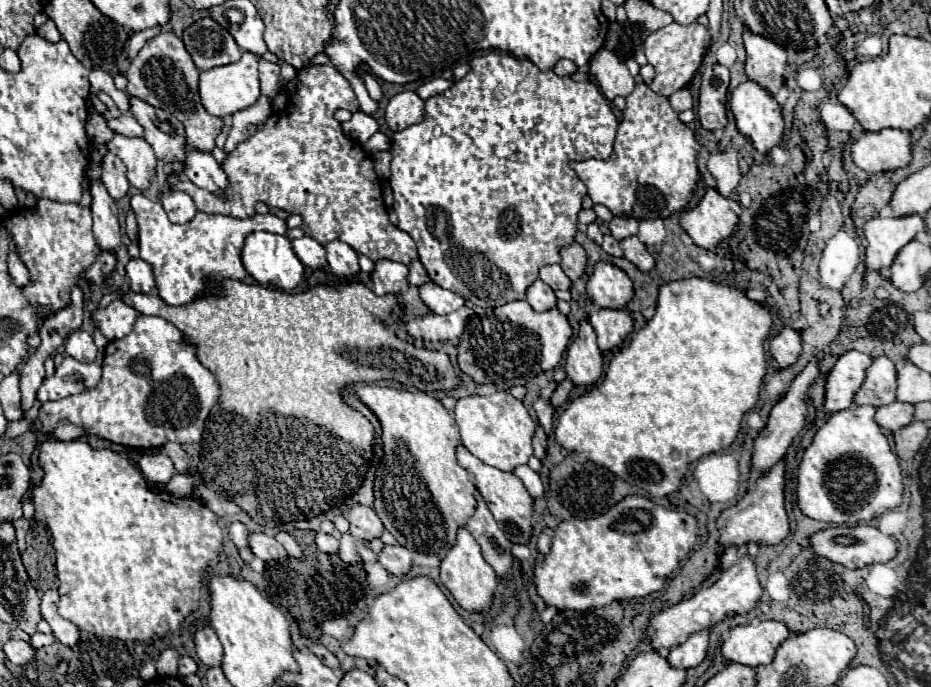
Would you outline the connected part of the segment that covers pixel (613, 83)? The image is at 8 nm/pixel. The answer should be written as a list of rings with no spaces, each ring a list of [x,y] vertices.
[[[601,48],[591,58],[589,66],[607,100],[613,100],[617,96],[627,98],[635,90],[635,80],[629,74],[629,68],[623,60],[619,60],[619,56],[613,50]]]

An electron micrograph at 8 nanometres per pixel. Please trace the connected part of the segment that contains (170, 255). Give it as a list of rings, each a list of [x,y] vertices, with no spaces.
[[[143,194],[131,198],[131,208],[139,224],[139,250],[141,250],[139,256],[153,266],[159,296],[167,304],[189,302],[187,290],[193,290],[193,300],[201,296],[201,292],[205,290],[205,278],[211,282],[219,282],[227,278],[243,280],[247,272],[241,264],[241,248],[247,234],[251,234],[253,230],[271,228],[273,234],[289,232],[287,222],[275,214],[267,214],[267,216],[257,214],[255,218],[237,220],[231,216],[197,212],[195,218],[189,220],[187,224],[173,224],[169,222],[163,206],[159,202],[151,202]]]

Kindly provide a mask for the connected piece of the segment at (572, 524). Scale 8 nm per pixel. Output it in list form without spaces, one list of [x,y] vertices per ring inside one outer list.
[[[627,496],[607,514],[589,520],[561,522],[545,562],[535,566],[537,594],[557,610],[603,608],[613,600],[633,600],[663,588],[665,578],[679,566],[697,542],[693,516],[667,510],[647,498]]]

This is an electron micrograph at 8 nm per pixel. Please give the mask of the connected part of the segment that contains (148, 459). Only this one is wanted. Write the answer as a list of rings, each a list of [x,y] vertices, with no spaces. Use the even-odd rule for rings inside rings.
[[[145,454],[139,458],[139,468],[147,480],[167,484],[175,474],[173,462],[163,454]]]

